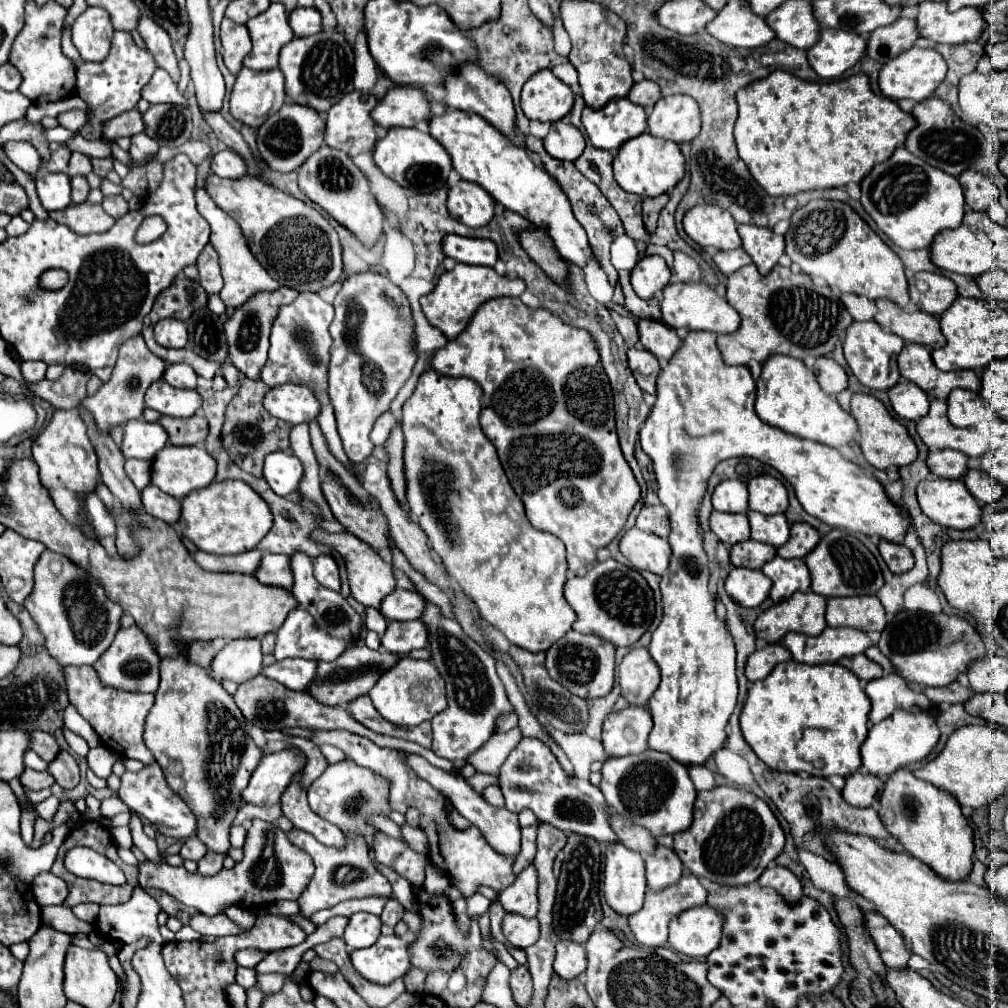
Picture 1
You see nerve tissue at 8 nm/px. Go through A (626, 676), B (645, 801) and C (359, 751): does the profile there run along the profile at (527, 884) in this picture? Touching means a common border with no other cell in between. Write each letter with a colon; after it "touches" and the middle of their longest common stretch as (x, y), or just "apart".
A: apart
B: apart
C: touches (509, 884)

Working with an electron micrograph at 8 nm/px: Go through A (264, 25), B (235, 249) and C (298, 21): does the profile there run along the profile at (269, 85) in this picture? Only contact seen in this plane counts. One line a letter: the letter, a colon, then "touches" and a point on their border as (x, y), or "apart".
A: touches (259, 70)
B: apart
C: apart

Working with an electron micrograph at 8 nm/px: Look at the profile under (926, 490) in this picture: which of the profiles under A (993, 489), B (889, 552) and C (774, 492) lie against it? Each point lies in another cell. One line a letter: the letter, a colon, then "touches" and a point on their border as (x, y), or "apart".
A: touches (970, 493)
B: apart
C: apart

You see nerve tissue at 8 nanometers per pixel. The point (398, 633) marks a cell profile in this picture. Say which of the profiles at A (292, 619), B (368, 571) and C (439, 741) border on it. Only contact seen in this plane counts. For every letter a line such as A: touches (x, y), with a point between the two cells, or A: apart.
A: apart
B: apart
C: touches (427, 631)

